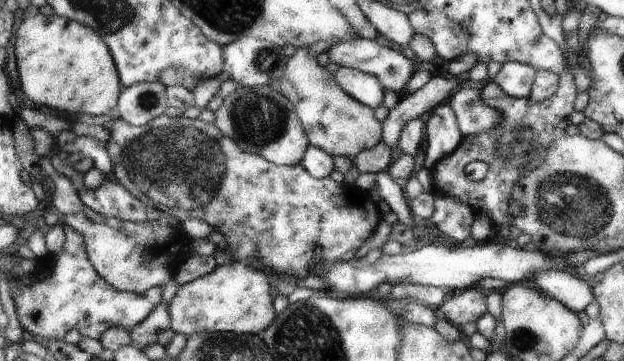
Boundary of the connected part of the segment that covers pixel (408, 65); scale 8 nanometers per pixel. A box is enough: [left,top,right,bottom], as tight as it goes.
[327,37,419,99]

